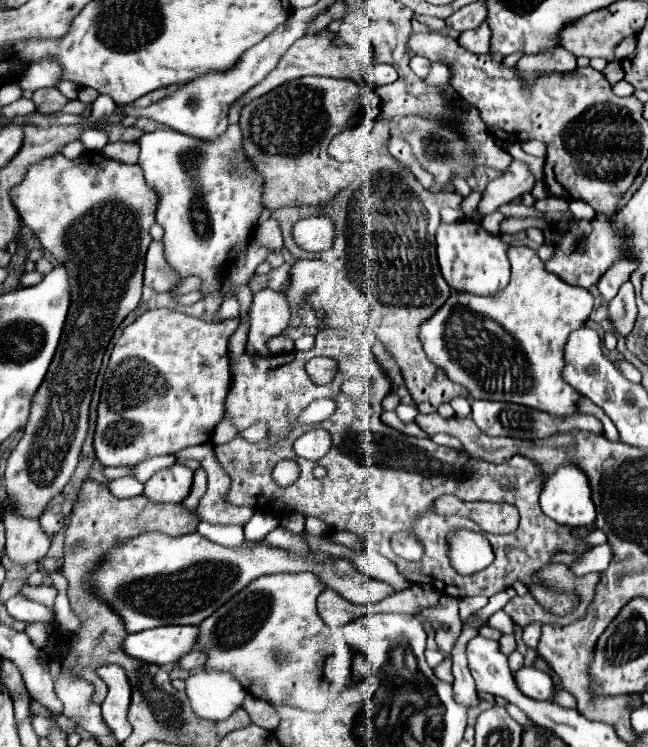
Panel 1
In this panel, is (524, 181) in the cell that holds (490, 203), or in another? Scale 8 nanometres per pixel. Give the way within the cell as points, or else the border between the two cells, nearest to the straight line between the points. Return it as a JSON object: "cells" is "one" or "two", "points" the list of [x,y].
{"cells":"one","points":[[508,191]]}

